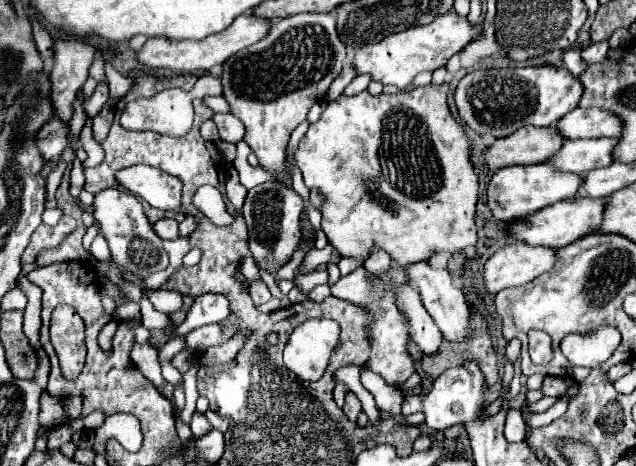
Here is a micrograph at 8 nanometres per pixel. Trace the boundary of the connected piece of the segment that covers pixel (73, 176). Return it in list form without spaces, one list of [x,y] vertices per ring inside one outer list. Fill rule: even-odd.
[[[75,158],[72,162],[72,170],[70,173],[70,193],[77,201],[77,203],[80,205],[82,211],[88,211],[91,214],[93,214],[92,208],[84,207],[79,201],[79,194],[83,189],[84,181],[85,181],[85,177],[81,166],[81,161]]]

